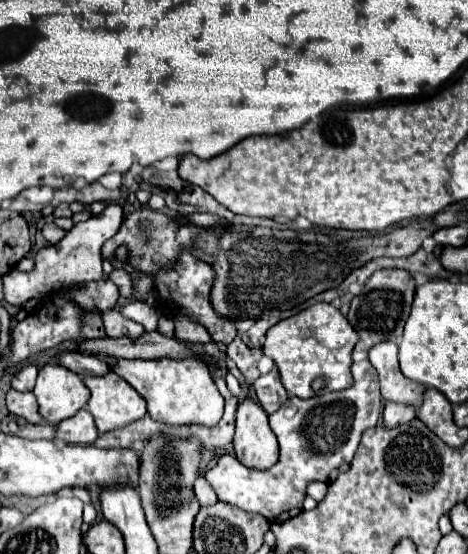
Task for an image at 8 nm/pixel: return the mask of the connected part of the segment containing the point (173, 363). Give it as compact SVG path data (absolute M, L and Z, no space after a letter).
M105 357L109 367L123 377L147 403L147 413L151 419L167 423L167 425L217 425L219 417L223 415L223 397L217 391L211 373L199 357L185 357L185 359L115 359Z

